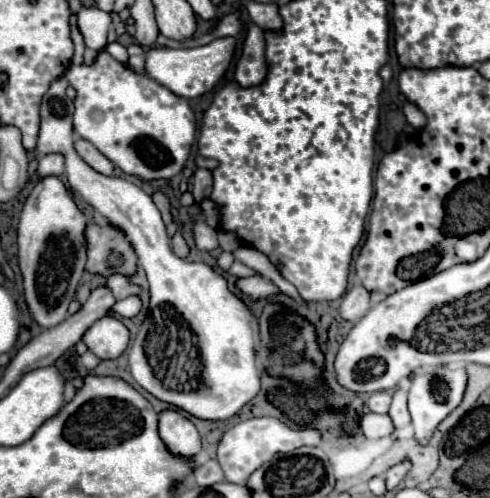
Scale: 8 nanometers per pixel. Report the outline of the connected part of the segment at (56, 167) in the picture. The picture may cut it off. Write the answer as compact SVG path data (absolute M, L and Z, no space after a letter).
M50 153L44 155L38 161L38 175L46 177L46 175L62 175L64 173L64 159L58 153Z

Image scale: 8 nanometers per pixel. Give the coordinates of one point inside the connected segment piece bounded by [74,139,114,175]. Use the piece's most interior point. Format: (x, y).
(86, 150)

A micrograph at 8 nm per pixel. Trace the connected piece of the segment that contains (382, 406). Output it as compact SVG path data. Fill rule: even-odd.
M376 391L376 393L372 393L372 395L368 397L366 405L368 405L368 409L374 411L374 413L388 413L390 401L392 401L390 393L386 393L386 391Z

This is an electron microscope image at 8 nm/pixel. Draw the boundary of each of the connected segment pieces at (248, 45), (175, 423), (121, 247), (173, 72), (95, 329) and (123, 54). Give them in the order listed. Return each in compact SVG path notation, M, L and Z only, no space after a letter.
M250 23L246 29L246 39L242 45L242 55L236 63L234 77L242 87L252 87L264 81L266 77L266 57L264 57L266 41L264 31L256 27L256 23Z
M166 409L160 413L160 437L174 455L192 457L200 451L200 435L190 419Z
M90 223L86 227L88 237L88 263L86 271L100 273L104 277L112 273L134 273L136 255L132 247L124 241L122 233L114 227L100 227Z
M222 37L222 39L214 39L212 43L202 45L202 47L182 47L182 49L152 47L144 55L144 71L148 77L152 77L160 85L168 87L178 97L194 99L194 97L200 97L200 95L212 91L212 87L216 87L216 83L224 75L226 67L230 65L234 45L236 45L236 41L232 37Z
M106 315L98 319L86 333L84 333L84 343L86 347L98 355L100 359L116 359L120 357L130 341L128 329L114 317Z
M113 42L107 45L107 51L114 57L116 60L120 61L121 63L127 63L128 61L128 52L127 49L119 44L118 42Z

